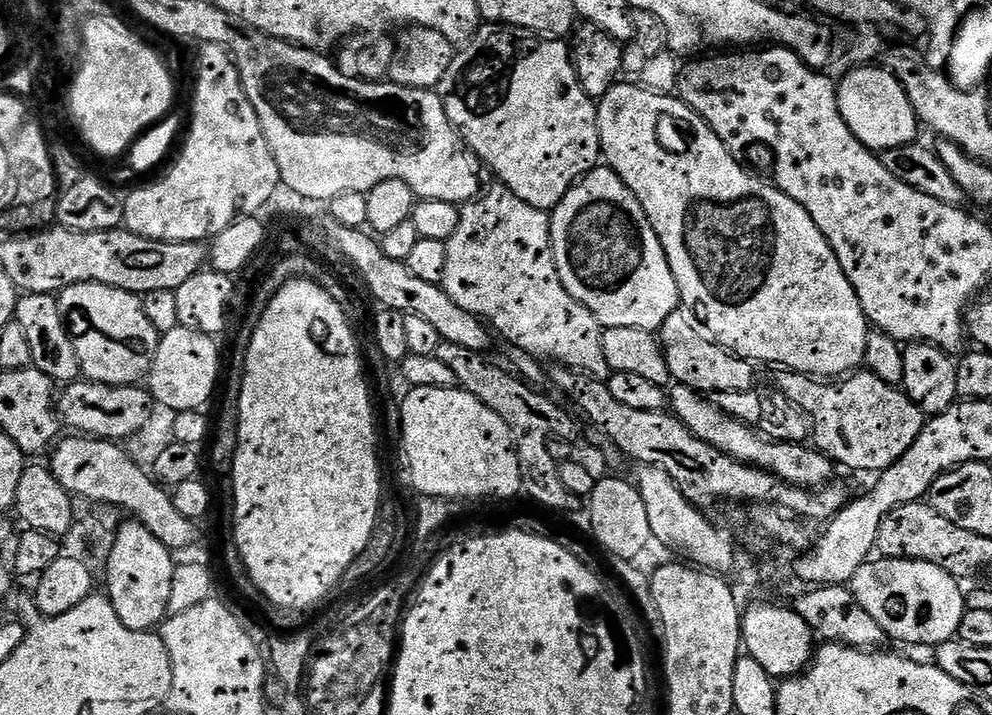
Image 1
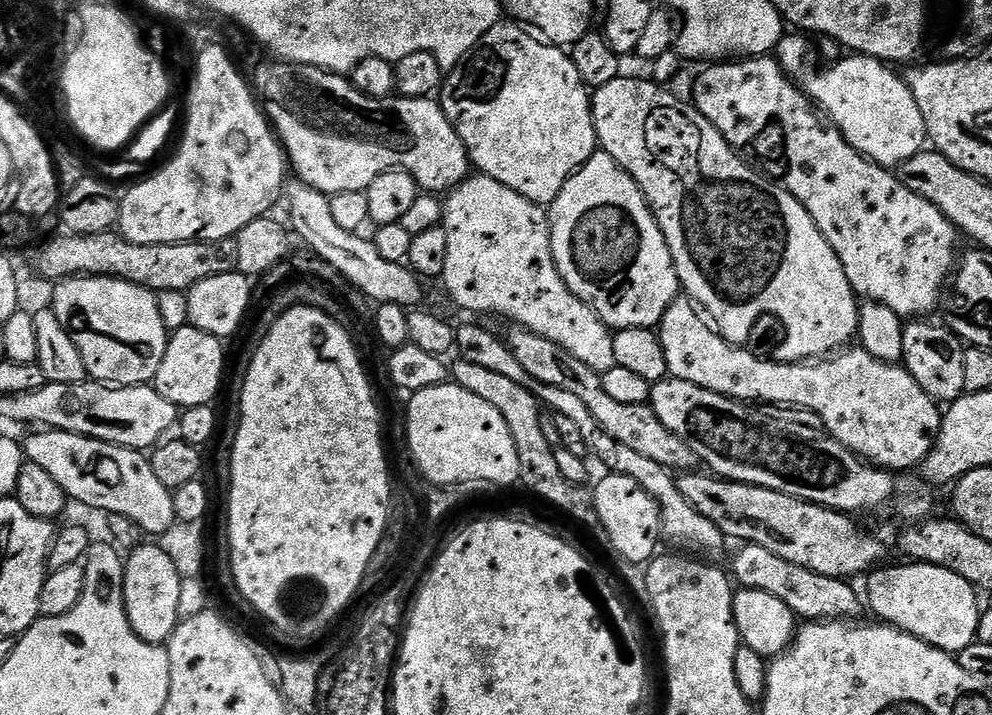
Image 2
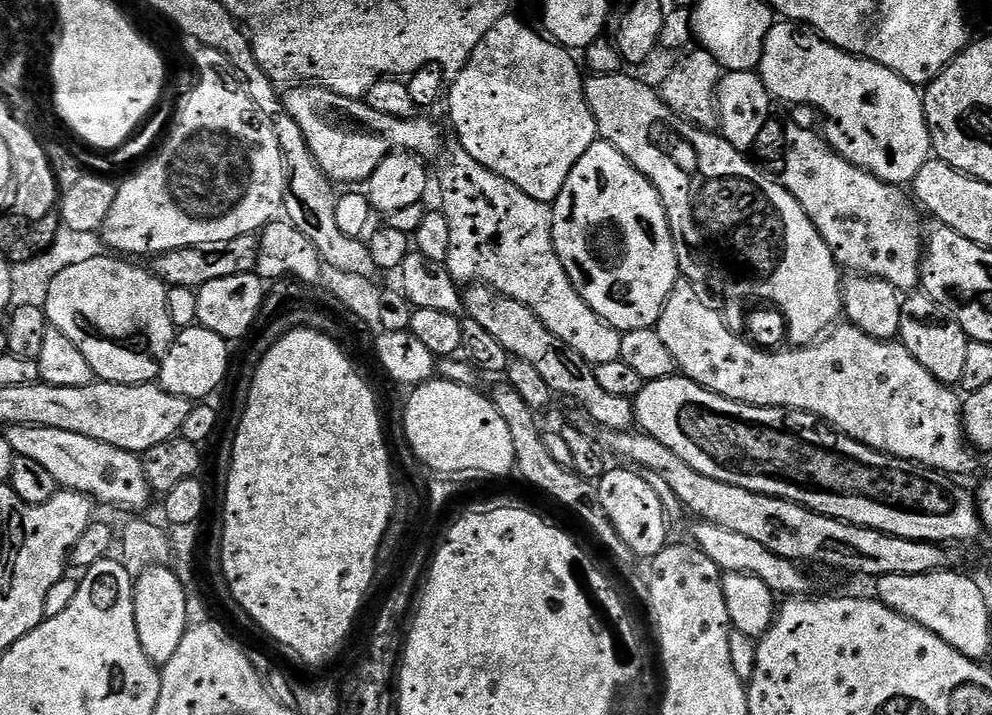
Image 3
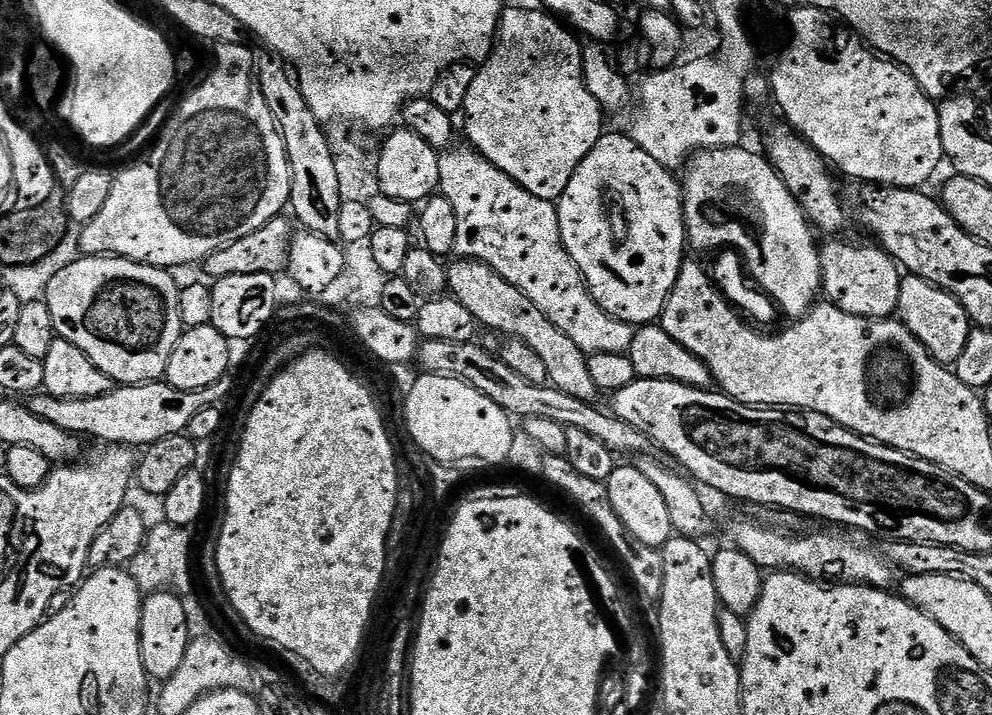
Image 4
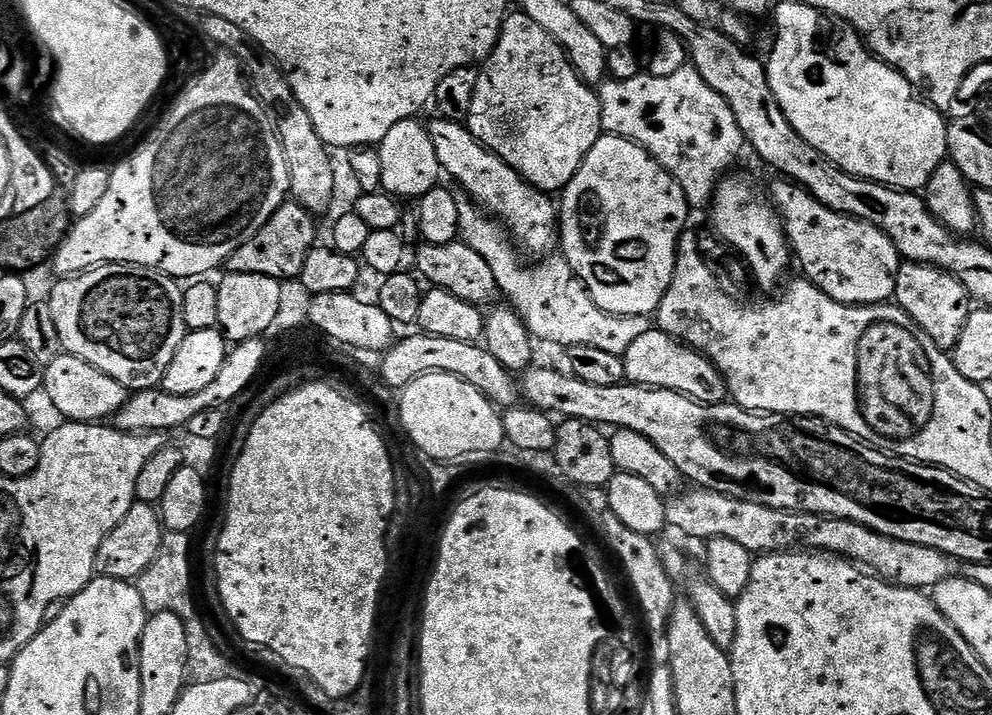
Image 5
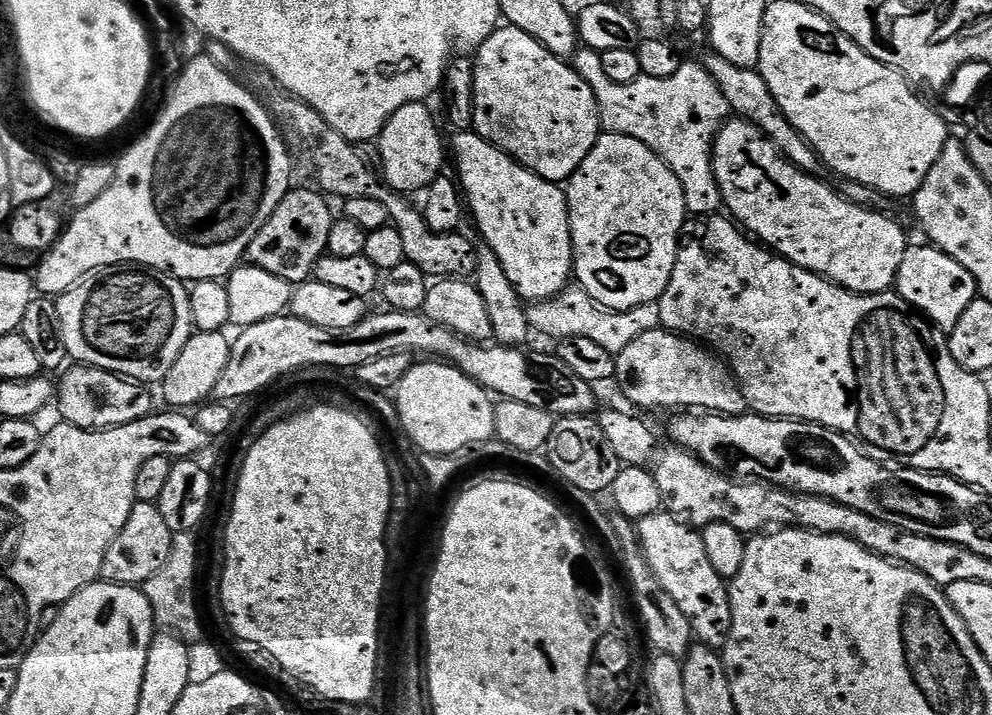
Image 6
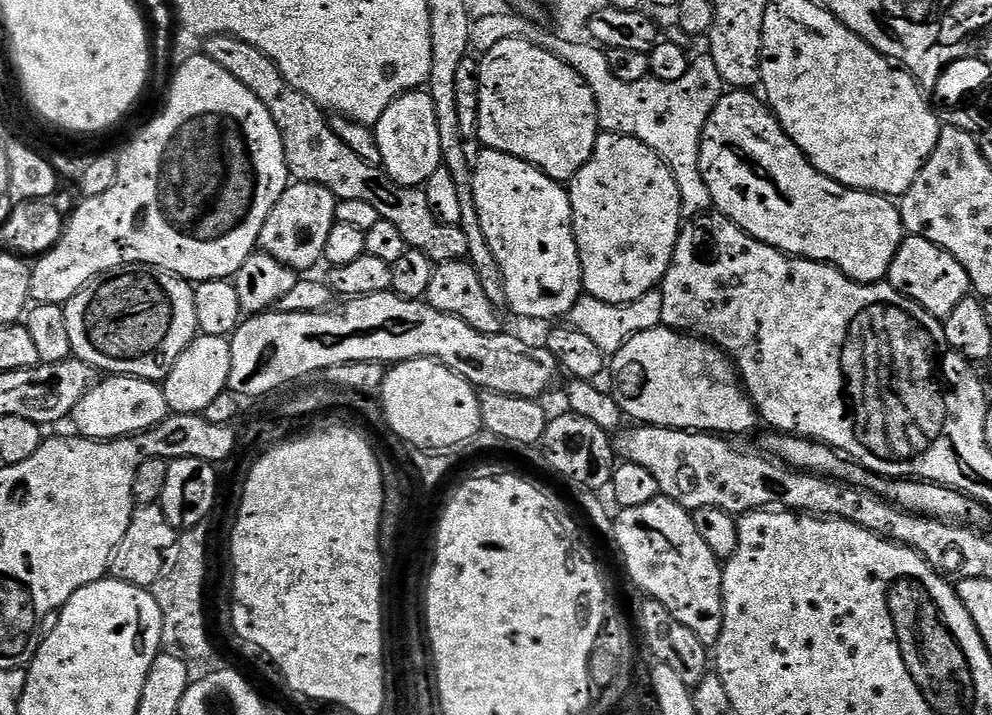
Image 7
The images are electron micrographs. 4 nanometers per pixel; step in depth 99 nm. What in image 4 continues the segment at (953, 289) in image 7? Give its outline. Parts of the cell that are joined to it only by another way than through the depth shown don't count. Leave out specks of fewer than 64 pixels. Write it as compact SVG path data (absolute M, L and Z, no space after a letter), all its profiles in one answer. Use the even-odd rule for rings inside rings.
M905 275L898 290L898 306L896 316L901 324L914 334L916 341L931 354L939 364L955 366L962 349L966 347L966 338L970 338L973 322L966 314L962 302L954 298L946 290L926 282L920 276Z

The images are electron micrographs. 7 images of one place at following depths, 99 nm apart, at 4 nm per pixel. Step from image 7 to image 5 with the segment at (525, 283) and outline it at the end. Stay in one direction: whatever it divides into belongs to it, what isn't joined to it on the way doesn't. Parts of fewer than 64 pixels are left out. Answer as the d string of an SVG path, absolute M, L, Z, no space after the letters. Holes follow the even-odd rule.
M435 119L427 121L426 127L430 142L434 142L434 154L438 154L441 169L447 175L449 172L483 211L499 220L525 253L537 252L537 257L547 257L558 244L558 208L553 197L540 192L533 184L527 184L507 162L479 144L463 123Z

